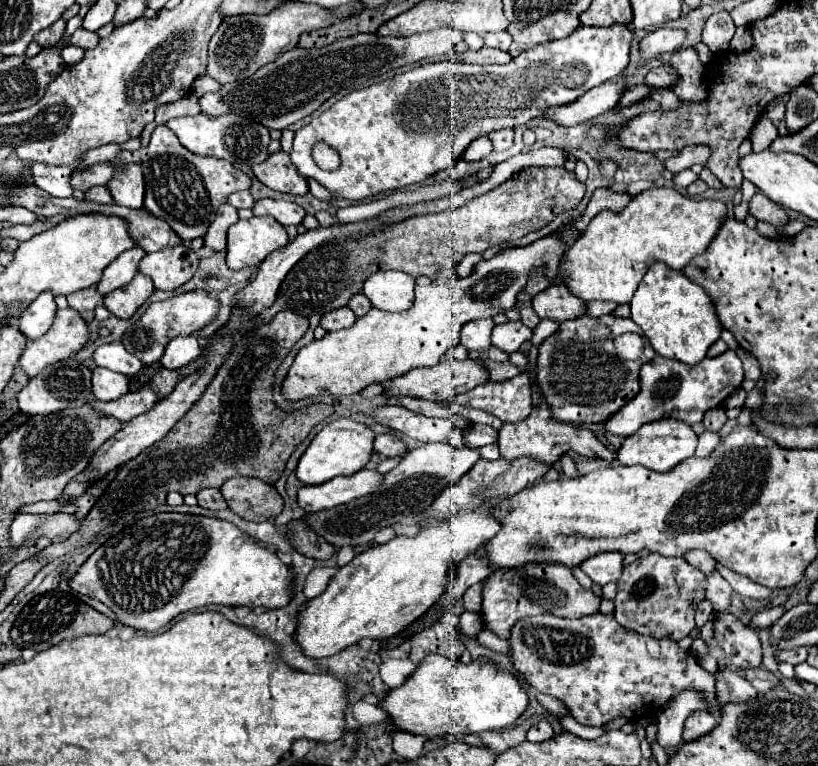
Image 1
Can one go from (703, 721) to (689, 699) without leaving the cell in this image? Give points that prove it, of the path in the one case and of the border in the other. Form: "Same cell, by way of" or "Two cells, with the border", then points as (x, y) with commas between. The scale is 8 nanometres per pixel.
Two cells, with the border (682, 743), (681, 733), (689, 715), (697, 711), (706, 711), (718, 716)

